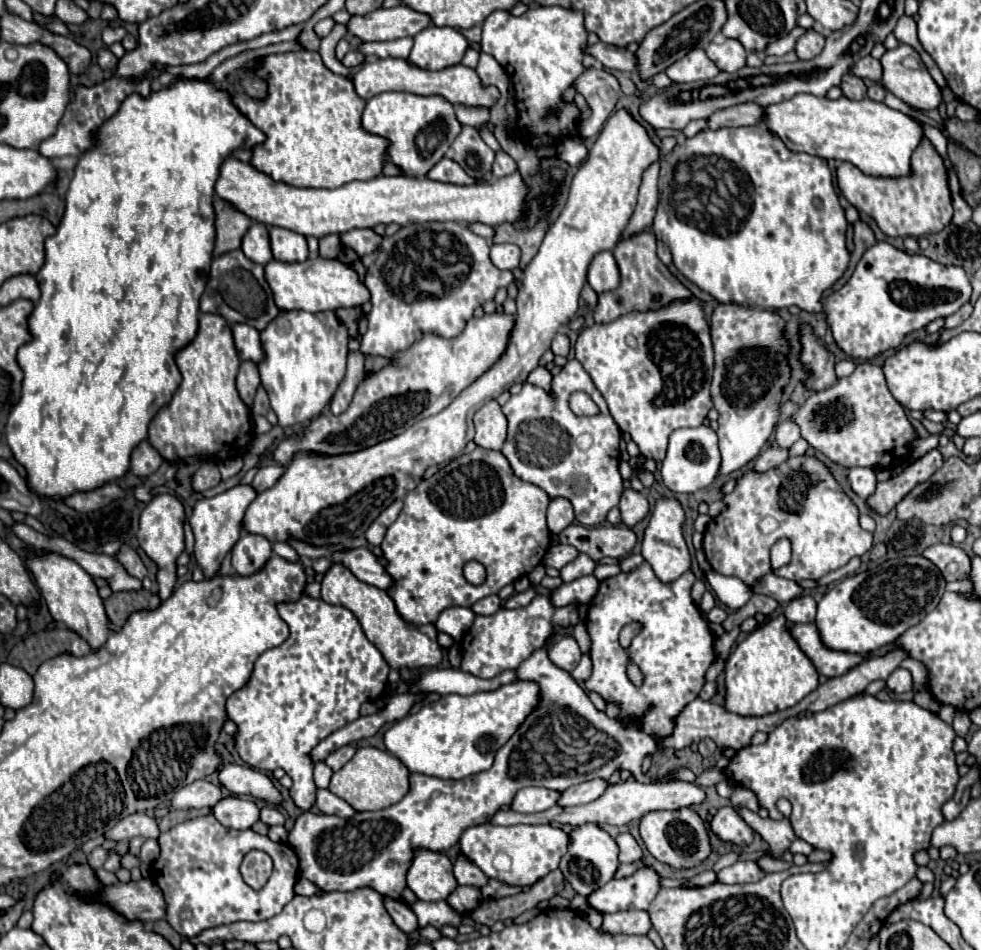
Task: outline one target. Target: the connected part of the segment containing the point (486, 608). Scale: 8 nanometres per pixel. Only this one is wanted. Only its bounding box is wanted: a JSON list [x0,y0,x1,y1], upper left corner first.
[471,595,501,615]

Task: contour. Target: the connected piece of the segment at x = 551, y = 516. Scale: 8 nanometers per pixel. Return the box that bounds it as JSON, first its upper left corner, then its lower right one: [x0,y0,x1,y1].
[547,497,575,535]

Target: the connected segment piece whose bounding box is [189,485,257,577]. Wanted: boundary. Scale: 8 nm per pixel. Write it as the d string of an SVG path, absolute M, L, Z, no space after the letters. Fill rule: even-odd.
M235 485L235 487L223 491L215 497L199 499L195 503L193 515L189 517L189 523L191 523L193 535L195 535L195 559L197 559L199 567L203 569L205 577L217 575L223 557L231 551L231 547L241 537L245 509L255 497L257 497L257 491L251 485Z

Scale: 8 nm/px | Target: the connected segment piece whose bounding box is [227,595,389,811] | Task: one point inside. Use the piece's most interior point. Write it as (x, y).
(313, 684)

